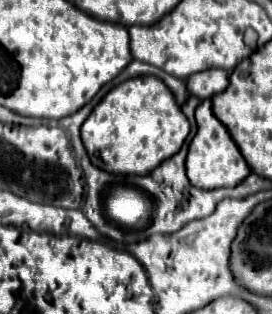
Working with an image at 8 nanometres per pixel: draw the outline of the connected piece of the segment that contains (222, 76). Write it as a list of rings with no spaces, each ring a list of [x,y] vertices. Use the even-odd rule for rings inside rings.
[[[206,69],[186,79],[188,91],[200,99],[210,99],[212,95],[226,89],[226,85],[228,85],[228,73],[224,69]]]

